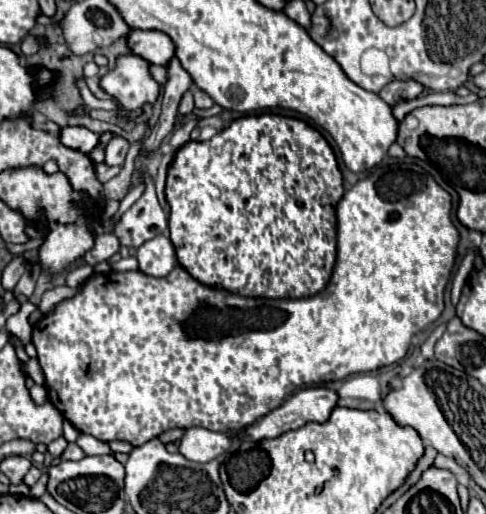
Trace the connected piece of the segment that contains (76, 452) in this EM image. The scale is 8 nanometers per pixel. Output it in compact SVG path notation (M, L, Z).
M70 443L68 447L66 447L66 451L64 451L64 455L62 457L55 458L51 465L57 465L60 461L70 460L70 461L80 461L84 457L84 453L82 453L82 449L76 445L76 443Z

